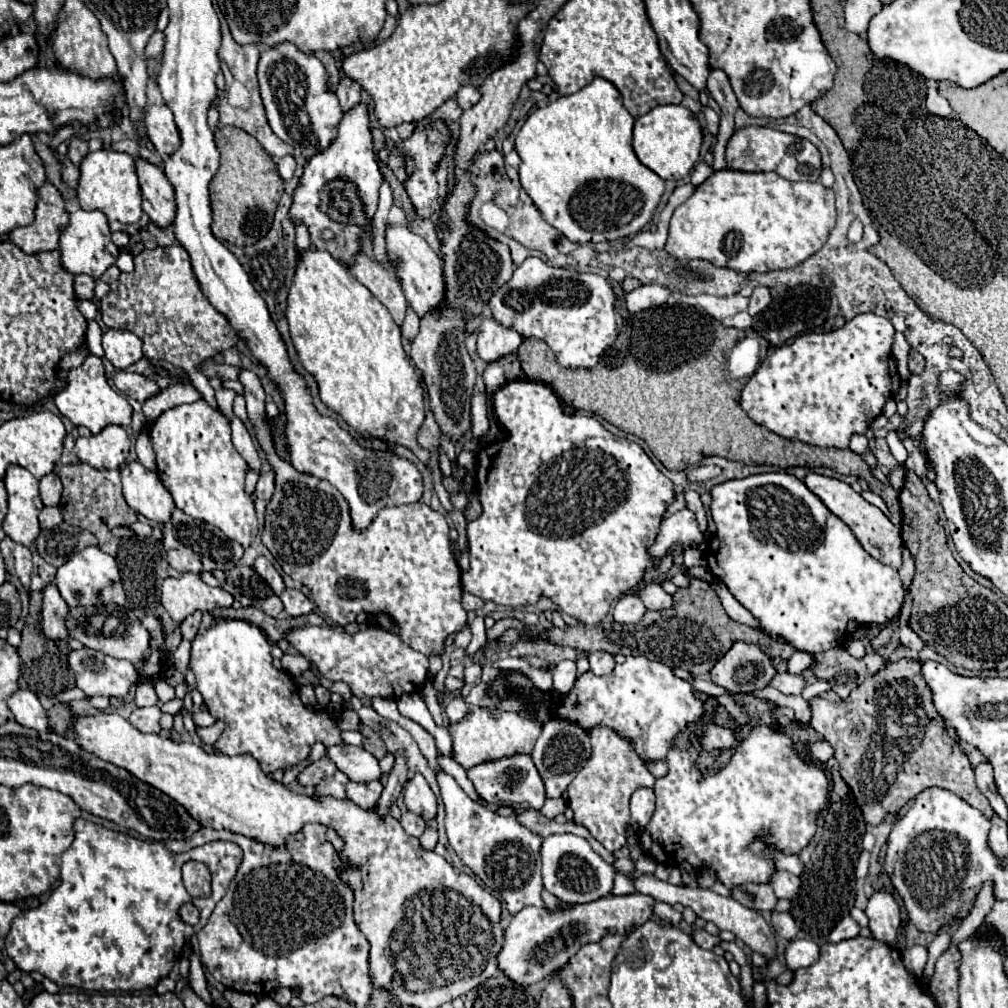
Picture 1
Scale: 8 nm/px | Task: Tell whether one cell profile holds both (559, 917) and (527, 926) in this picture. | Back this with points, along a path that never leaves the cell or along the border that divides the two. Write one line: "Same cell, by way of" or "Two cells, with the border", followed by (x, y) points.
Same cell, by way of (526, 933)

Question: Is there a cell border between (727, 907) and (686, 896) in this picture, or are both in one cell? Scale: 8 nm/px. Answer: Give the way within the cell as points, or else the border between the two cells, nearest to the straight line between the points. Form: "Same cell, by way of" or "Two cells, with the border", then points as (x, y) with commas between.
Same cell, by way of (708, 898)

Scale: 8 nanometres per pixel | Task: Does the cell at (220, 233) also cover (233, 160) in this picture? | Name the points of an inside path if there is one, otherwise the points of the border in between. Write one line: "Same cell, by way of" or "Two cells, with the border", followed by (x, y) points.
Same cell, by way of (226, 179)

